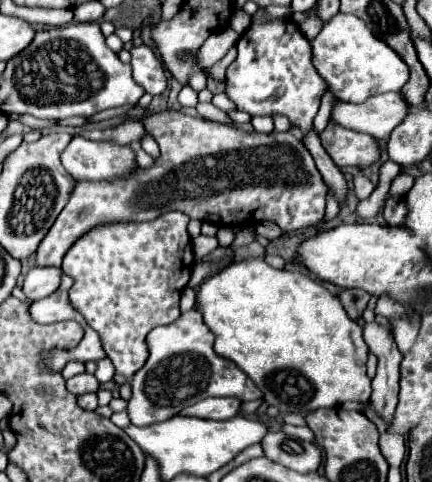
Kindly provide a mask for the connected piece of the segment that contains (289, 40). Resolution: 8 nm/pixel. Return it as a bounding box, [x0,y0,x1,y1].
[225,9,329,135]

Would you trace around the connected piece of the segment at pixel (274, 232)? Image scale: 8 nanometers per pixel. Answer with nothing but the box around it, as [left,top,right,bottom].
[255,219,281,241]

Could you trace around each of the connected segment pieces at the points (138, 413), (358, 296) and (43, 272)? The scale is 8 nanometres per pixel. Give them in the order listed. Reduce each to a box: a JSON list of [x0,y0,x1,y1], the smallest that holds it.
[[127,307,263,427],[337,289,369,321],[23,267,61,303]]

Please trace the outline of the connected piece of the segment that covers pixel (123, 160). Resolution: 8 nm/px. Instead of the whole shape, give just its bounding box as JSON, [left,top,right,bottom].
[61,137,139,181]

